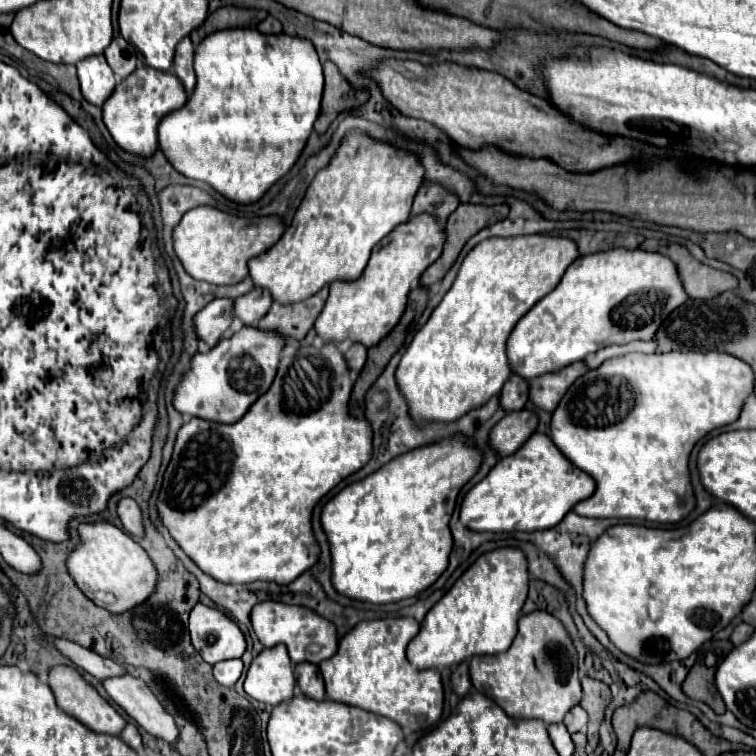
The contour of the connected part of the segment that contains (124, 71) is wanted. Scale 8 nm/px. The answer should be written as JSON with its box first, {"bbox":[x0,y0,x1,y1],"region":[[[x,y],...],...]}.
{"bbox":[105,37,137,81],"region":[[[115,37],[113,43],[105,49],[105,59],[117,81],[123,81],[137,67],[137,49],[133,49],[133,45],[129,45],[123,37]]]}

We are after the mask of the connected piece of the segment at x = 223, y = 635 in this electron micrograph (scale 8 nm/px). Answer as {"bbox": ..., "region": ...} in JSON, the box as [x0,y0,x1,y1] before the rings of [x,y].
{"bbox":[189,603,245,665],"region":[[[197,603],[189,617],[189,631],[193,647],[211,665],[245,653],[241,629],[219,609]]]}

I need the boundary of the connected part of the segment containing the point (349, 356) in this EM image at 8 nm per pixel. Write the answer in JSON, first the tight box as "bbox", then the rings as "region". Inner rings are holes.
{"bbox":[345,345,367,379],"region":[[[353,345],[349,347],[349,351],[345,353],[345,361],[347,361],[347,367],[351,371],[351,379],[355,379],[359,375],[359,371],[365,365],[365,359],[367,359],[365,347],[353,347]]]}

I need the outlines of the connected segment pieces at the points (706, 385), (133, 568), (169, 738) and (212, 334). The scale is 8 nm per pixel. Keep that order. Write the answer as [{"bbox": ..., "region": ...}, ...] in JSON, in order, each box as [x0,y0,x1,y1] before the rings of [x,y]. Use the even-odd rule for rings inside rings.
[{"bbox":[551,351,751,523],"region":[[[719,351],[663,355],[629,353],[605,361],[595,371],[587,371],[567,389],[551,417],[551,439],[557,449],[597,483],[595,493],[577,503],[573,511],[581,517],[645,519],[653,523],[681,521],[695,507],[695,495],[689,481],[689,453],[693,445],[713,429],[733,423],[751,393],[751,367],[741,359]]]},{"bbox":[65,523,157,613],"region":[[[79,523],[79,547],[75,547],[65,565],[77,587],[85,597],[89,597],[95,605],[111,611],[121,613],[137,603],[143,603],[155,587],[157,571],[145,553],[145,549],[135,543],[125,531],[111,523]]]},{"bbox":[101,673,179,743],"region":[[[123,673],[117,677],[109,677],[101,681],[109,697],[147,733],[165,739],[167,743],[175,743],[179,731],[175,727],[175,719],[163,709],[145,681]]]},{"bbox":[193,299,233,347],"region":[[[215,299],[213,303],[203,307],[193,317],[197,339],[207,343],[209,347],[217,345],[221,335],[229,329],[231,321],[233,321],[233,301],[229,301],[229,299]]]}]

